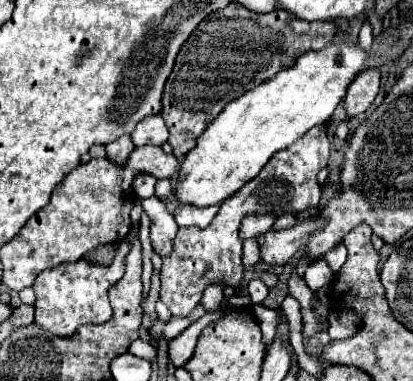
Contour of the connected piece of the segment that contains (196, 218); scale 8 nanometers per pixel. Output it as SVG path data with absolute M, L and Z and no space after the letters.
M179 203L173 217L179 227L207 227L213 219L213 213L217 213L217 207L191 207L187 203Z

